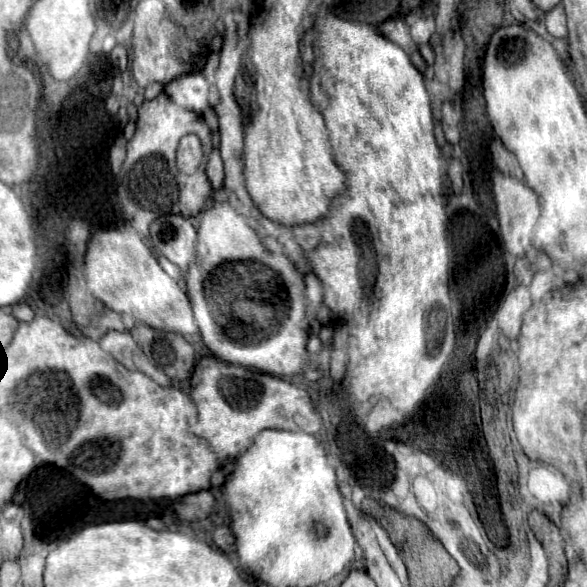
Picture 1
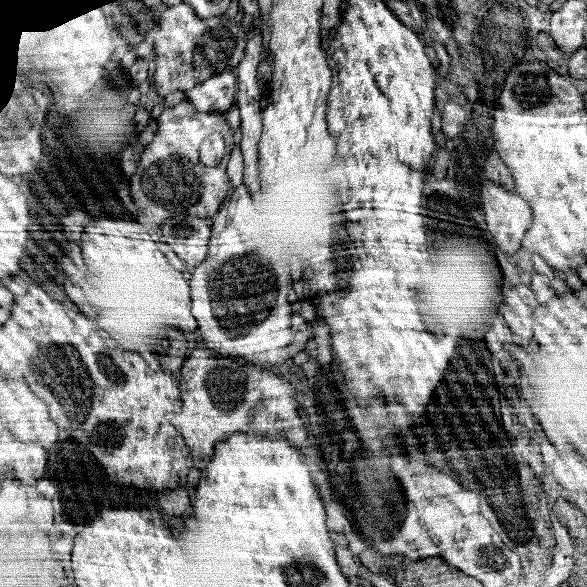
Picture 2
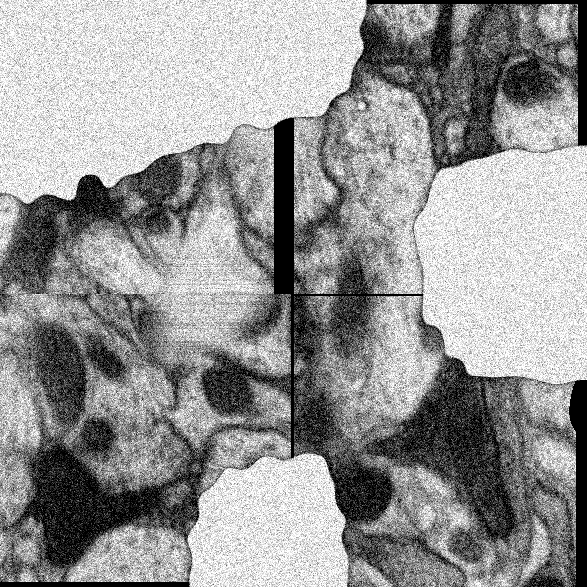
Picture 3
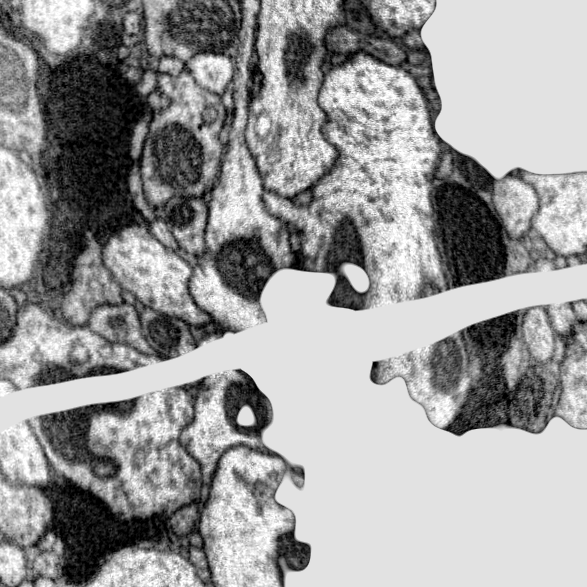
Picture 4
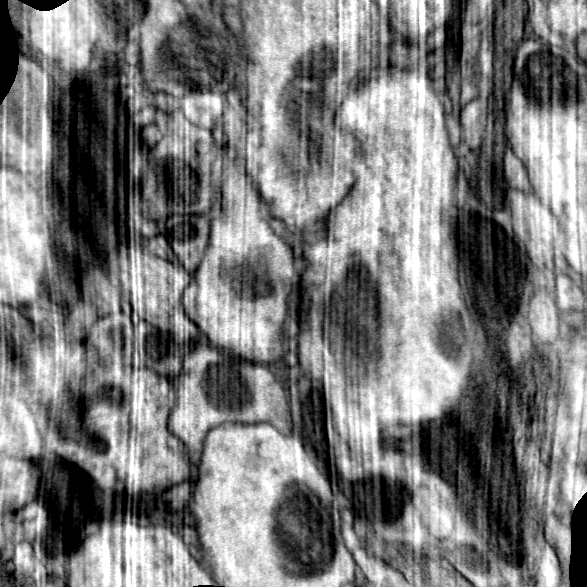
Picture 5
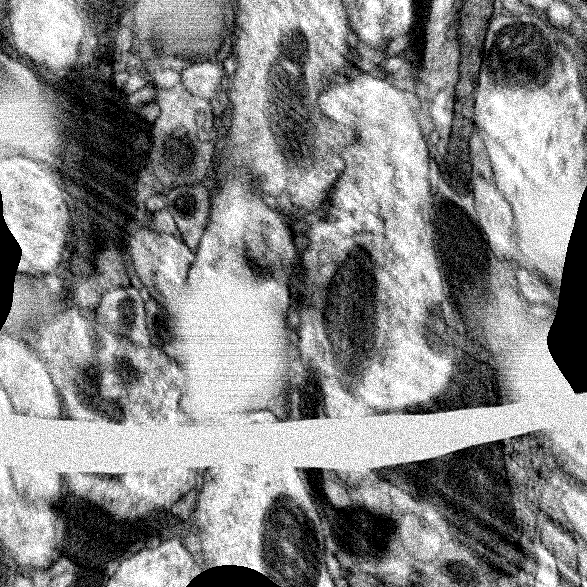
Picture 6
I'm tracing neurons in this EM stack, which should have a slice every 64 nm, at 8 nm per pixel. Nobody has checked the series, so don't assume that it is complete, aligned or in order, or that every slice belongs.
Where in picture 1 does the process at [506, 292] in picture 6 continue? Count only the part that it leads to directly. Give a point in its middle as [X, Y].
[511, 316]

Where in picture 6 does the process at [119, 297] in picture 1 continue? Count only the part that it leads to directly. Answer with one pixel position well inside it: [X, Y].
[162, 265]

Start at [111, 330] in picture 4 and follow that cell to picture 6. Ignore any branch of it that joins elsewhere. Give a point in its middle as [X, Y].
[122, 312]

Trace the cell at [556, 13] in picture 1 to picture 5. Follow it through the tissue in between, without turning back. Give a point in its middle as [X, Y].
[586, 48]

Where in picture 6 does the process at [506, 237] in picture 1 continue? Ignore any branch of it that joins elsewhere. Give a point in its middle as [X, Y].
[499, 225]

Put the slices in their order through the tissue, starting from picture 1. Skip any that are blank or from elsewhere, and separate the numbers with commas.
1, 2, 3, 4, 5, 6

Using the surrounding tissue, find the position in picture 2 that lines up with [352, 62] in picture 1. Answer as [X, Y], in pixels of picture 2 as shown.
[365, 30]

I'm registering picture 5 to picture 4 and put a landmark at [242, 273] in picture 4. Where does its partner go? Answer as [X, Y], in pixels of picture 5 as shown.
[238, 287]

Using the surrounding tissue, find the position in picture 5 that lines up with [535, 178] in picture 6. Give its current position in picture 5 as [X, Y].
[584, 195]

